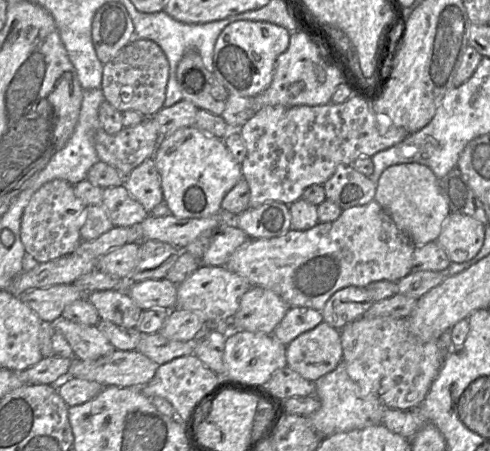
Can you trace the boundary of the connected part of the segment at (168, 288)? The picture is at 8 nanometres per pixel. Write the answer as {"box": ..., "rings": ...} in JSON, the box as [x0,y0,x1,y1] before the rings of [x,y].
{"box":[126,278,177,311],"rings":[[[165,278],[130,283],[126,293],[142,310],[161,308],[171,311],[177,307],[177,284]]]}

